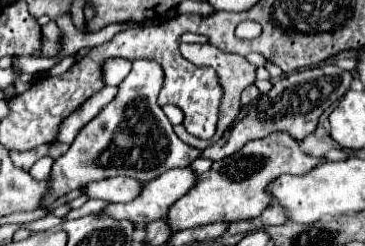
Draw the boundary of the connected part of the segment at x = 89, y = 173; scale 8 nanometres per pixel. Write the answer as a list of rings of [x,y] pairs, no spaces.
[[[138,59],[132,63],[132,71],[118,85],[118,95],[90,123],[80,129],[68,153],[54,161],[48,175],[48,191],[42,197],[42,207],[52,205],[56,199],[90,181],[124,175],[146,183],[170,169],[188,167],[196,157],[200,157],[198,149],[178,139],[172,123],[156,103],[160,87],[162,67],[156,61]]]

